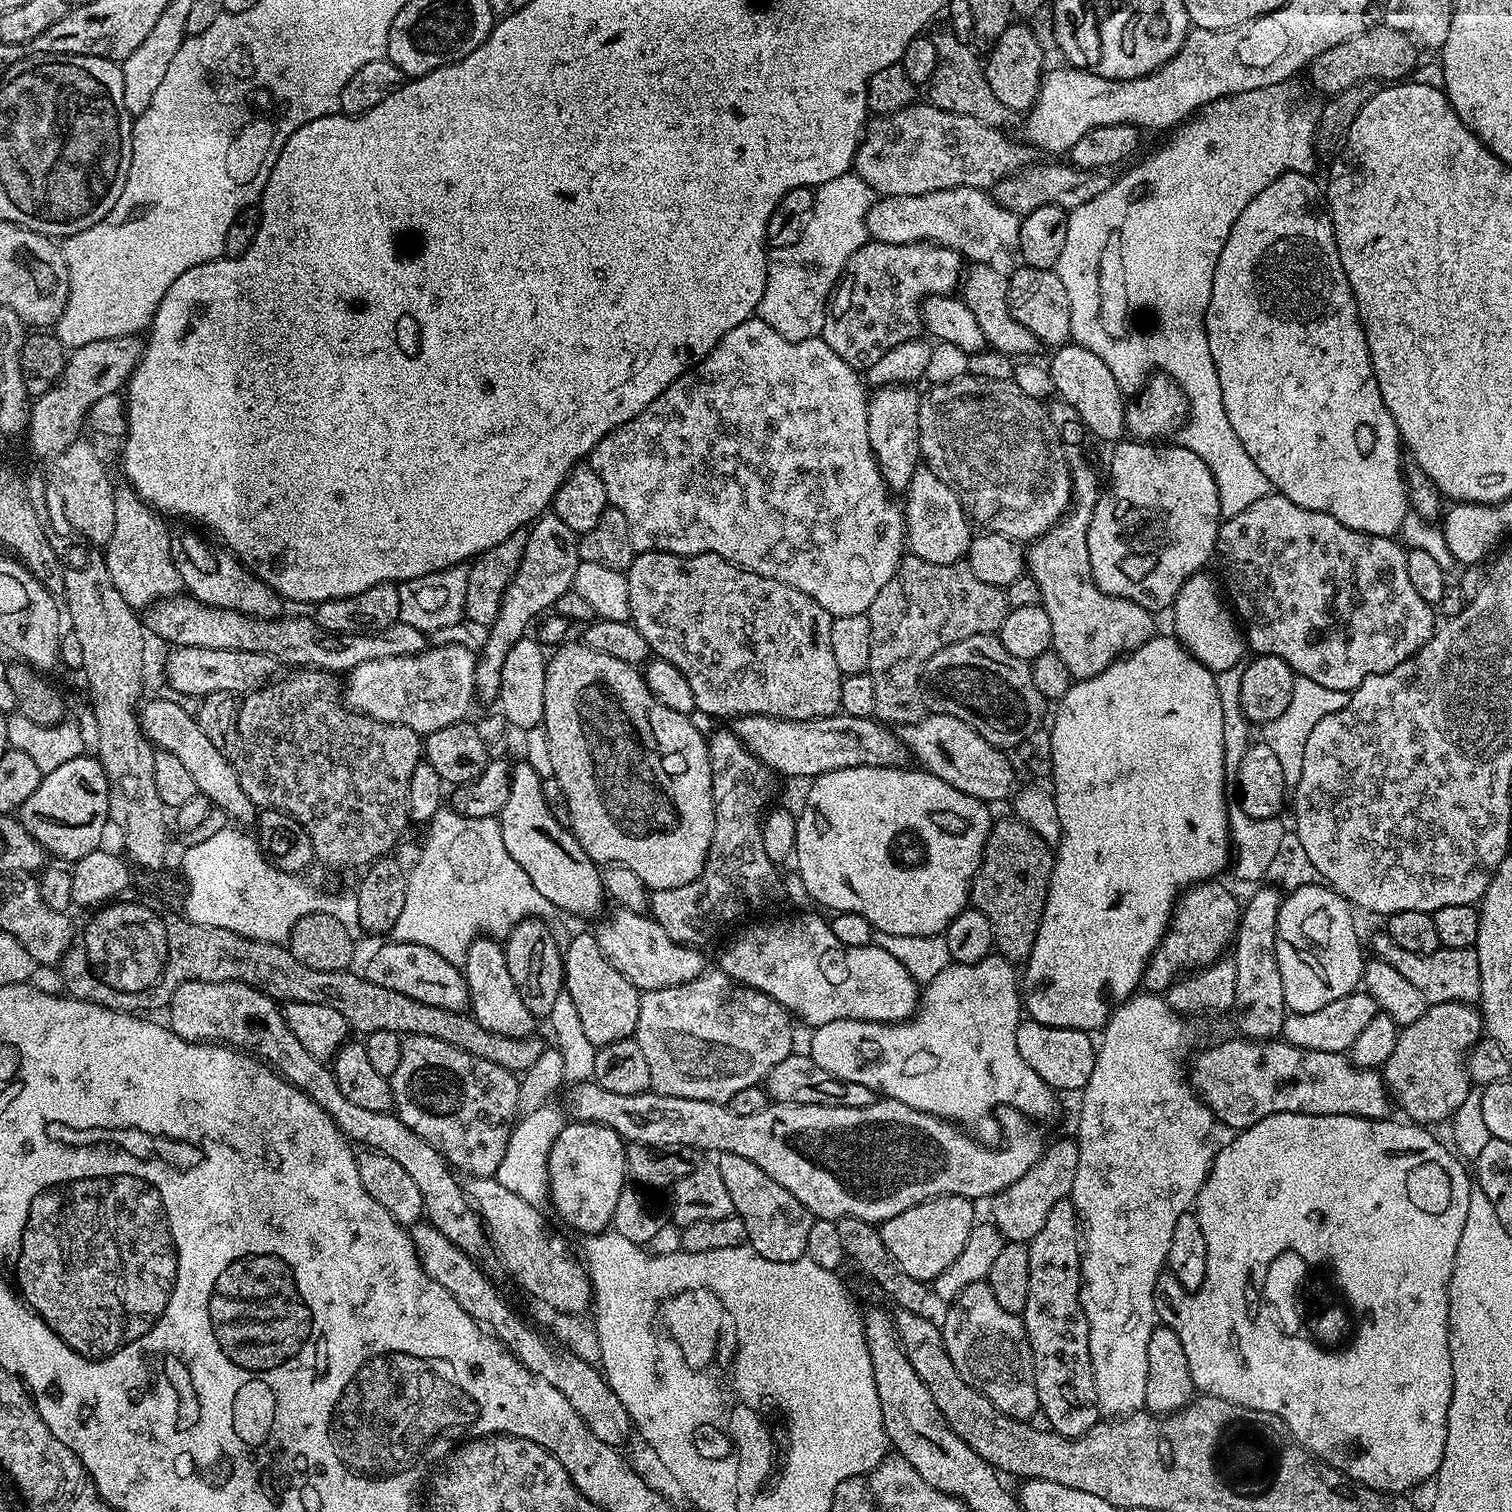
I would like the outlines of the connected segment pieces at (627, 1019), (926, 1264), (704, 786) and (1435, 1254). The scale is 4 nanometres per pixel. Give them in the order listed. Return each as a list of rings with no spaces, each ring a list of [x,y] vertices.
[[[591,931],[578,933],[568,945],[566,943],[563,945],[562,955],[564,958],[564,991],[570,994],[570,998],[574,998],[574,1007],[578,1009],[586,1038],[590,1038],[590,1042],[599,1050],[605,1048],[610,1042],[635,1037],[641,993],[625,976],[618,974],[618,970],[614,970],[610,962],[606,962],[595,935]]]
[[[936,1196],[883,1221],[879,1225],[880,1237],[894,1262],[898,1262],[910,1278],[931,1282],[962,1254],[962,1246],[966,1246],[966,1238],[970,1238],[970,1230],[978,1220],[976,1208],[977,1205],[964,1196]]]
[[[565,642],[551,653],[544,669],[544,718],[542,727],[548,734],[550,746],[550,766],[552,775],[556,777],[558,786],[562,786],[562,794],[566,794],[570,806],[570,831],[576,841],[586,850],[590,859],[597,865],[620,865],[628,867],[642,880],[648,890],[657,888],[677,888],[699,880],[704,863],[710,850],[710,842],[714,838],[714,798],[712,797],[712,767],[705,733],[696,729],[691,715],[670,710],[662,706],[658,698],[650,690],[644,680],[644,673],[637,665],[622,662],[622,658],[610,658],[610,654],[602,654],[602,650],[594,650],[583,642]]]
[[[1270,1114],[1270,1118],[1262,1118],[1254,1126],[1237,1131],[1236,1136],[1224,1149],[1217,1151],[1212,1157],[1212,1169],[1204,1179],[1200,1192],[1196,1195],[1194,1215],[1202,1226],[1202,1234],[1206,1238],[1206,1278],[1197,1292],[1176,1290],[1172,1296],[1172,1320],[1170,1327],[1178,1338],[1182,1338],[1182,1350],[1186,1350],[1186,1362],[1190,1366],[1190,1378],[1193,1389],[1197,1393],[1214,1398],[1222,1398],[1231,1404],[1243,1408],[1253,1408],[1255,1412],[1265,1412],[1277,1416],[1288,1429],[1293,1440],[1302,1448],[1308,1449],[1312,1455],[1343,1472],[1349,1480],[1373,1488],[1379,1492],[1411,1493],[1411,1488],[1424,1484],[1433,1479],[1436,1471],[1442,1466],[1442,1458],[1446,1450],[1446,1434],[1448,1433],[1448,1411],[1452,1397],[1454,1370],[1450,1362],[1450,1346],[1448,1345],[1448,1287],[1454,1270],[1454,1258],[1458,1254],[1458,1238],[1462,1238],[1462,1226],[1466,1226],[1466,1213],[1470,1207],[1470,1194],[1474,1187],[1473,1177],[1464,1167],[1465,1161],[1447,1143],[1439,1144],[1431,1136],[1427,1127],[1415,1122],[1399,1124],[1393,1118],[1382,1120],[1367,1120],[1361,1116],[1343,1116],[1342,1114],[1326,1114],[1311,1116],[1310,1114]]]

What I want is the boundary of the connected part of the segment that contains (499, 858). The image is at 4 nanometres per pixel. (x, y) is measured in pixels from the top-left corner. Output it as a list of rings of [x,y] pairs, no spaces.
[[[441,810],[432,820],[427,832],[428,841],[425,842],[424,849],[421,850],[420,857],[416,860],[416,865],[410,868],[408,872],[406,902],[402,902],[402,914],[398,914],[398,922],[394,922],[390,933],[393,941],[410,942],[414,946],[426,946],[426,950],[434,950],[438,954],[442,954],[442,958],[446,958],[446,962],[460,966],[464,963],[469,946],[481,934],[488,938],[507,938],[523,920],[548,918],[548,915],[553,915],[554,909],[552,904],[546,902],[546,898],[542,898],[542,894],[538,894],[538,890],[534,890],[534,886],[530,882],[530,874],[526,874],[526,870],[522,870],[522,866],[518,866],[518,862],[514,862],[514,858],[510,858],[510,850],[506,850],[506,842],[502,842],[502,830],[500,829],[500,821],[497,817],[466,818],[462,814],[451,810]]]

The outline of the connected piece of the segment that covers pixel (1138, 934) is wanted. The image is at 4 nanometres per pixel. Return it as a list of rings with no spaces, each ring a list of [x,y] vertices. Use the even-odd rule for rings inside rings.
[[[1157,634],[1152,639],[1145,642],[1142,646],[1138,646],[1133,652],[1126,656],[1115,660],[1109,668],[1102,674],[1098,674],[1089,680],[1078,680],[1072,683],[1070,690],[1066,690],[1066,694],[1055,705],[1056,717],[1050,723],[1050,731],[1052,733],[1052,745],[1054,746],[1054,766],[1052,767],[1052,774],[1050,777],[1050,791],[1056,797],[1056,805],[1058,806],[1058,822],[1062,822],[1062,834],[1060,835],[1060,842],[1054,852],[1054,863],[1052,865],[1052,877],[1048,883],[1048,897],[1046,898],[1046,906],[1042,914],[1042,922],[1038,930],[1038,938],[1034,942],[1034,950],[1028,956],[1026,967],[1028,973],[1023,973],[1022,976],[1022,1004],[1026,1009],[1027,1015],[1031,1019],[1036,1020],[1040,1024],[1046,1026],[1058,1026],[1059,1028],[1073,1028],[1074,1030],[1082,1030],[1089,1034],[1103,1029],[1107,1024],[1110,1015],[1110,1003],[1104,995],[1107,994],[1108,988],[1117,997],[1117,1001],[1123,1002],[1133,995],[1141,987],[1144,979],[1144,972],[1148,969],[1148,961],[1151,960],[1153,952],[1156,947],[1160,945],[1163,940],[1165,932],[1168,931],[1168,922],[1172,919],[1172,910],[1176,907],[1176,901],[1180,899],[1181,895],[1188,891],[1193,884],[1198,884],[1206,880],[1219,877],[1220,871],[1224,867],[1229,867],[1230,864],[1230,845],[1232,842],[1232,833],[1228,827],[1228,810],[1230,807],[1229,801],[1224,801],[1224,779],[1226,773],[1224,770],[1224,743],[1222,742],[1222,701],[1218,699],[1218,686],[1216,685],[1216,673],[1208,669],[1202,662],[1198,661],[1183,647],[1175,635]]]

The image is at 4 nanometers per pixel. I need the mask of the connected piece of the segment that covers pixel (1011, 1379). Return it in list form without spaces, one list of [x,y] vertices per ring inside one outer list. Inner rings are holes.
[[[975,1280],[959,1292],[956,1299],[947,1305],[948,1313],[942,1319],[944,1348],[950,1354],[954,1370],[971,1388],[978,1389],[998,1410],[1016,1420],[1028,1421],[1035,1411],[1040,1410],[1038,1390],[1036,1389],[1036,1371],[1032,1365],[1032,1351],[1028,1345],[1028,1335],[1024,1329],[1023,1319],[1010,1310],[1002,1310],[990,1290],[987,1280]]]

